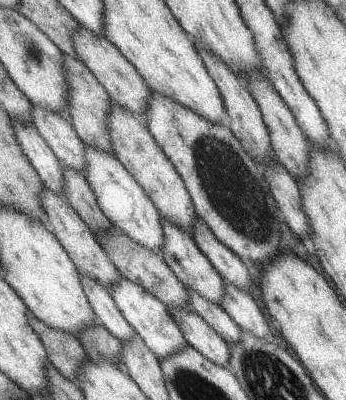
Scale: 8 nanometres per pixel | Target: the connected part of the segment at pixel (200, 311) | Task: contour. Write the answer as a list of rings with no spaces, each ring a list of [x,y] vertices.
[[[191,289],[189,292],[188,308],[196,312],[203,320],[209,323],[209,326],[226,340],[227,344],[239,342],[241,328],[235,324],[231,317],[217,303],[209,302],[199,293]]]

